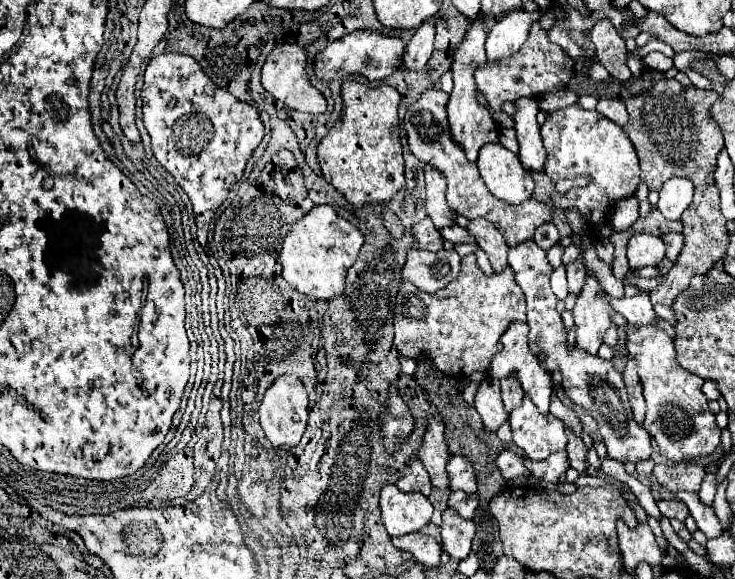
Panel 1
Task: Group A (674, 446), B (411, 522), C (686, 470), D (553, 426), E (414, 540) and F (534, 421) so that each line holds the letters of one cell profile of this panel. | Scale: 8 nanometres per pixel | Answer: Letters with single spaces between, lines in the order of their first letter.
A
B
C
D F
E

